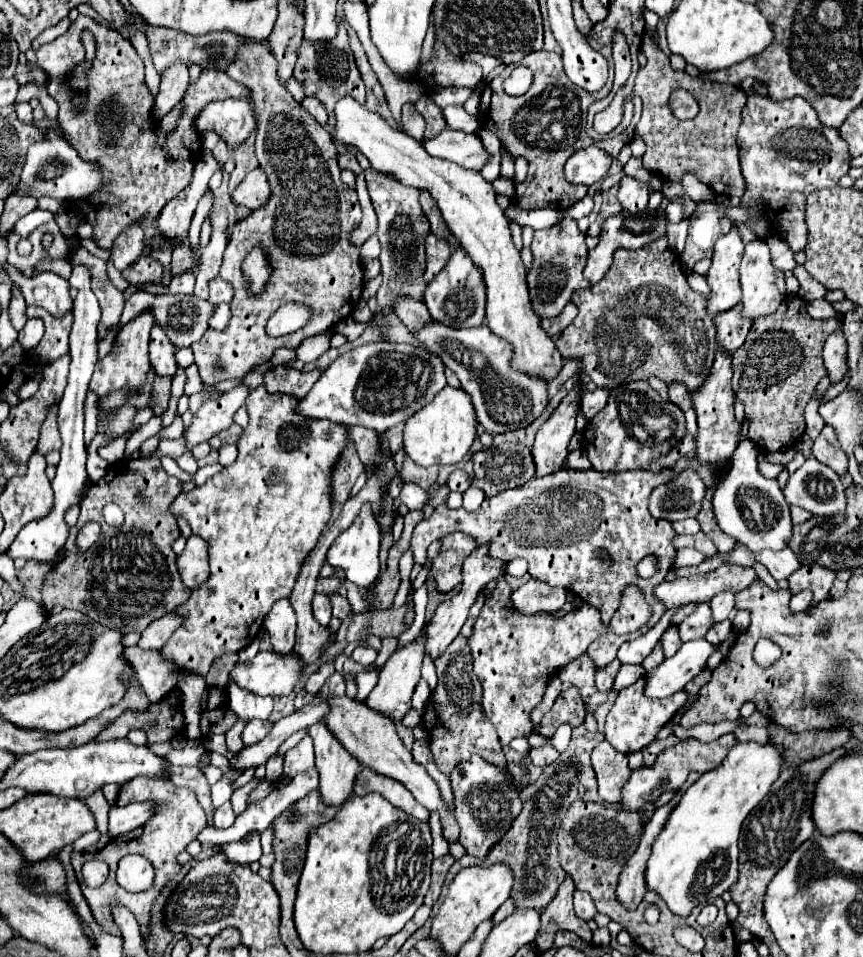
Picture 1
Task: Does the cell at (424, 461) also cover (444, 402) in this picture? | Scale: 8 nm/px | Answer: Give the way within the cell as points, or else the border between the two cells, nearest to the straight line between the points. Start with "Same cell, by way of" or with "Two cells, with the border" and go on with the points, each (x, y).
Same cell, by way of (437, 431)

